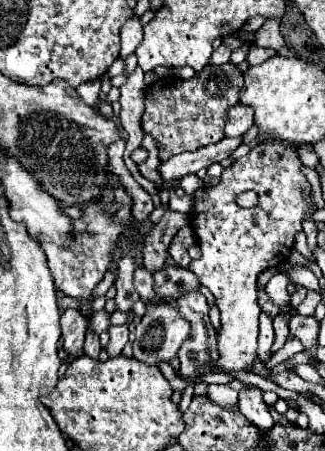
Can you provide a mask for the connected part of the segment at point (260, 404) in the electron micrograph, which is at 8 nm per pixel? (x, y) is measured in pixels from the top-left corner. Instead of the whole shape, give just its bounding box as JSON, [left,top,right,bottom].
[238,387,274,433]

